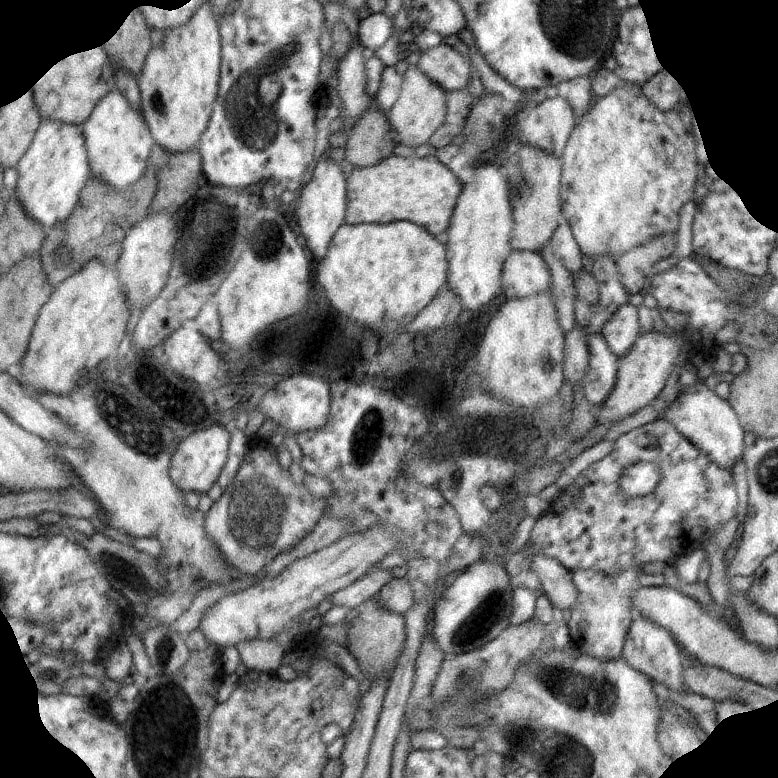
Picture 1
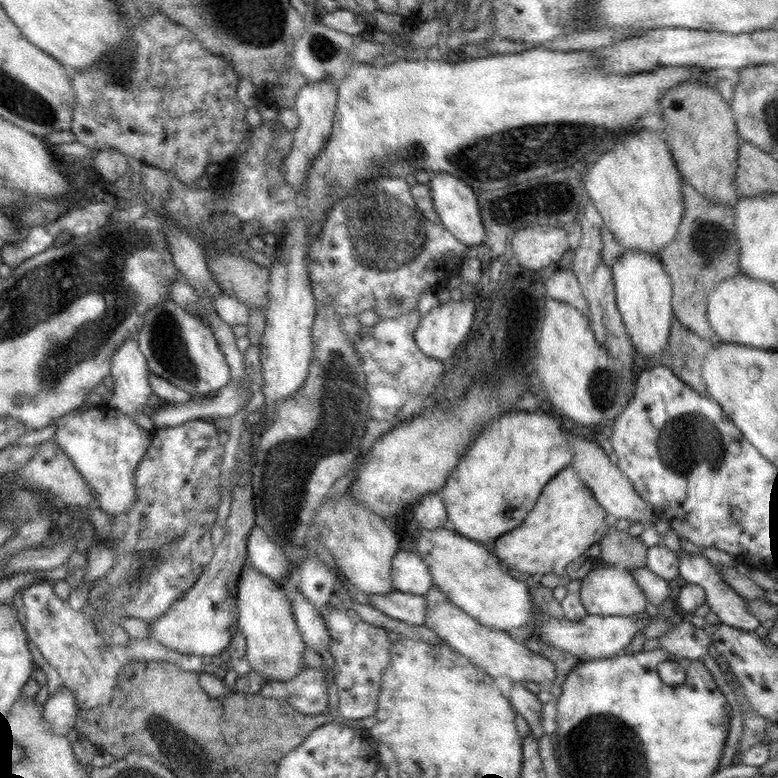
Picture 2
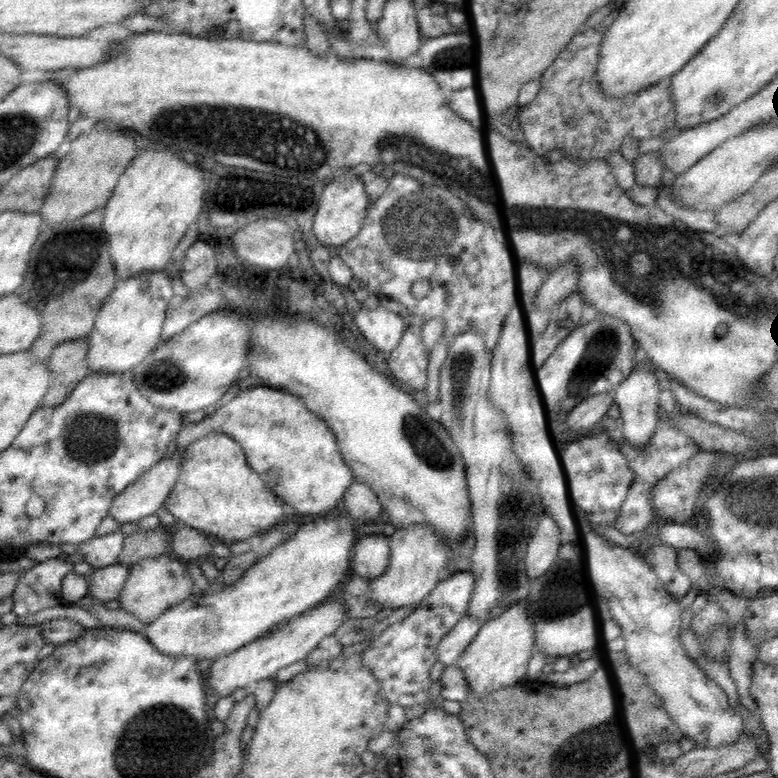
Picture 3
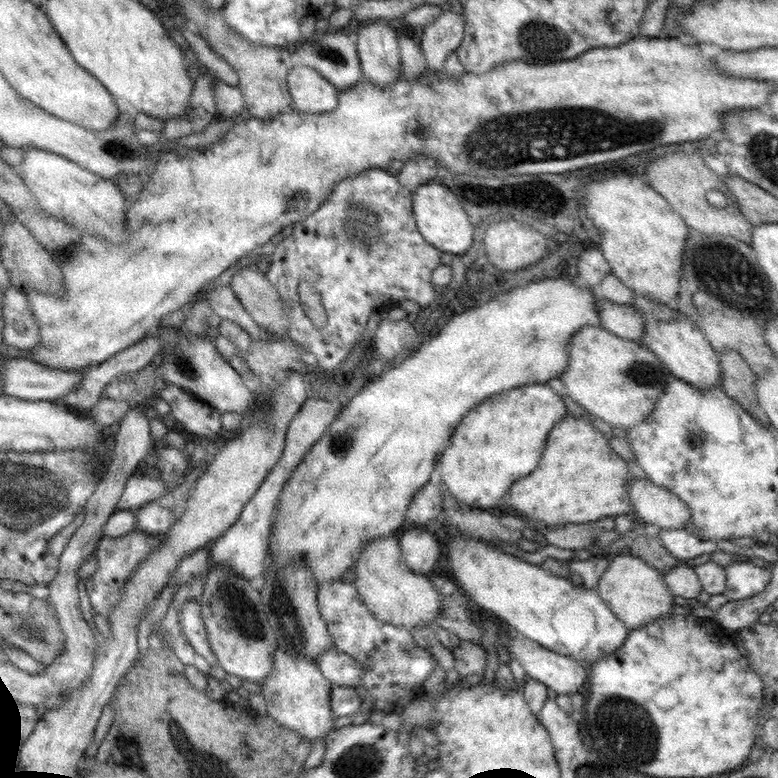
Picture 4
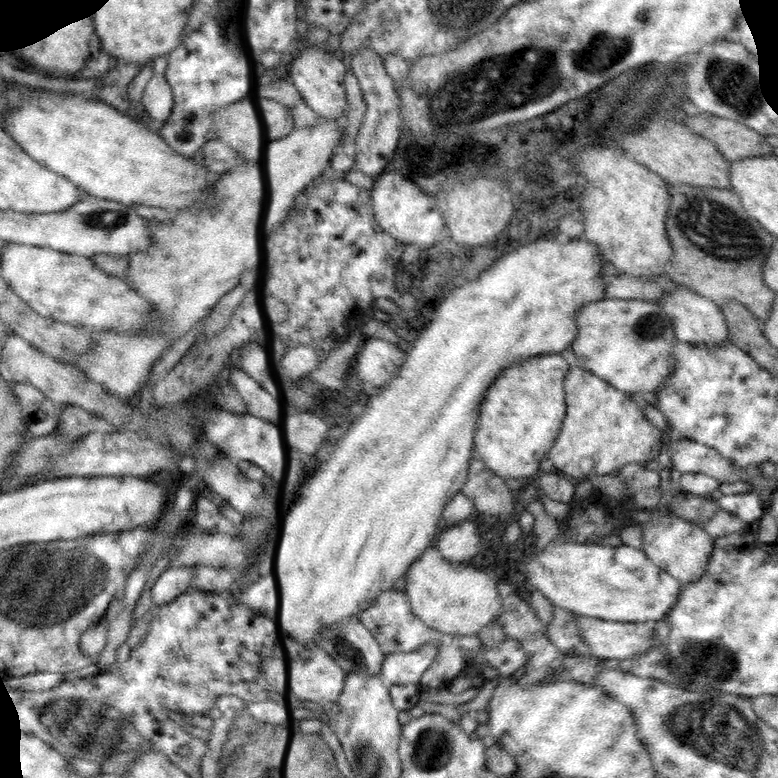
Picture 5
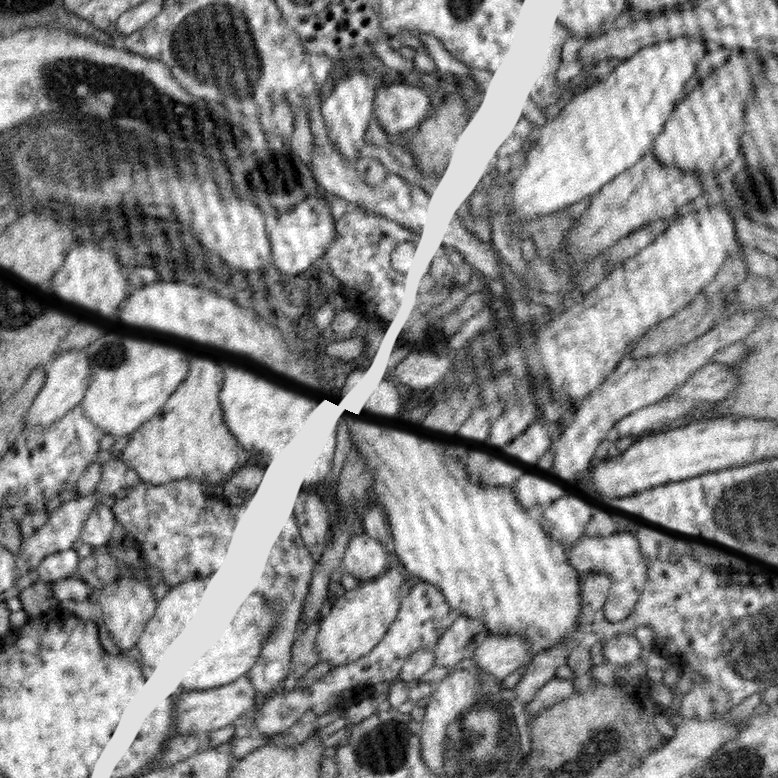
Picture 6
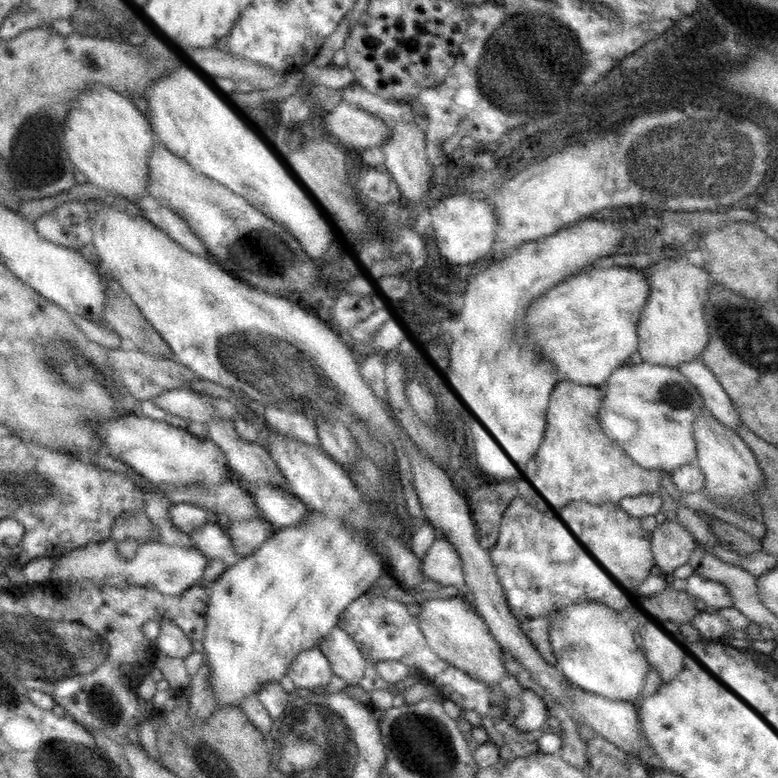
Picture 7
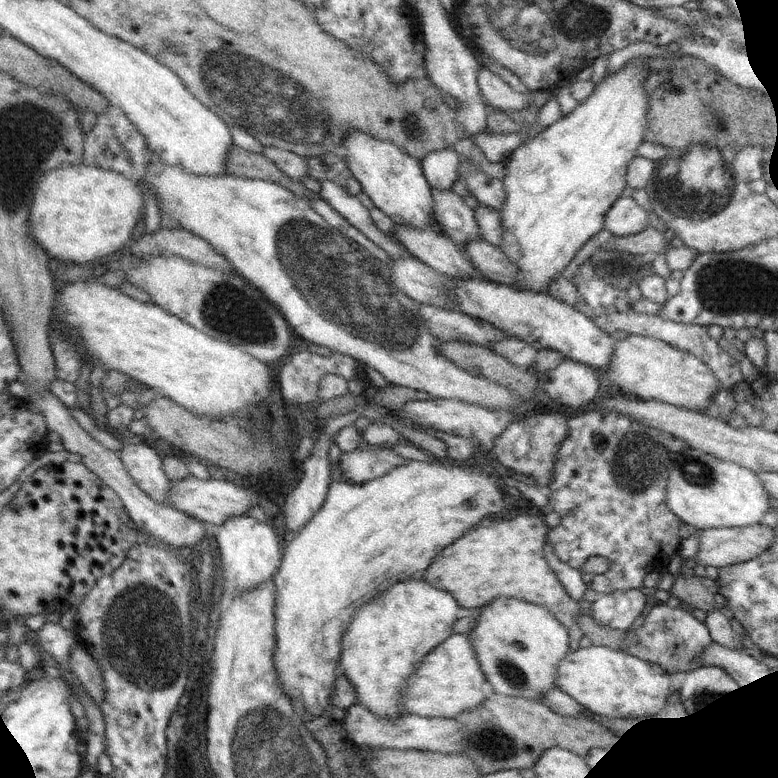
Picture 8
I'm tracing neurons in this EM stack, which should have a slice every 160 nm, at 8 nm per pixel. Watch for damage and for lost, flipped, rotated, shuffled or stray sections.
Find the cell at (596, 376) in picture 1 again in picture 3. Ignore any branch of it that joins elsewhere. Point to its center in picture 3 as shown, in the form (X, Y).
(545, 546)

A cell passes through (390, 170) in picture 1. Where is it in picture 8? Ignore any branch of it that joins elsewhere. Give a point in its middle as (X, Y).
(506, 558)

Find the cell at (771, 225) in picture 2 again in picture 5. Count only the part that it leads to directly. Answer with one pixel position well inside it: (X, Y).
(776, 192)

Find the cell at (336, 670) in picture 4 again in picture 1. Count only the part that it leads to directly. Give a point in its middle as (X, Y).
(621, 332)

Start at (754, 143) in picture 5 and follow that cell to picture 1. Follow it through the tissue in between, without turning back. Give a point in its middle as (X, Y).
(17, 237)

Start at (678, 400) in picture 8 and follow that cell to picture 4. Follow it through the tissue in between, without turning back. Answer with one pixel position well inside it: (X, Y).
(391, 592)

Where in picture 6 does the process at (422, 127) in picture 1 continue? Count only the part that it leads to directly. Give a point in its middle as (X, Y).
(126, 607)

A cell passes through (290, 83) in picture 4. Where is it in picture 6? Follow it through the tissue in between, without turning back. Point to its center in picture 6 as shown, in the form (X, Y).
(398, 109)

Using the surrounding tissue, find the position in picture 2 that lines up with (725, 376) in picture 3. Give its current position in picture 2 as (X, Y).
(53, 377)

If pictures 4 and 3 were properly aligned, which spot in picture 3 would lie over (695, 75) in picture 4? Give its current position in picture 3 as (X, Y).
(69, 61)

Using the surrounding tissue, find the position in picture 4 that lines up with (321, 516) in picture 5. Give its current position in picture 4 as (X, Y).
(309, 492)

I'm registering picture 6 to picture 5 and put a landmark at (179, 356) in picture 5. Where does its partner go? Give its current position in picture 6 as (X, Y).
(600, 337)

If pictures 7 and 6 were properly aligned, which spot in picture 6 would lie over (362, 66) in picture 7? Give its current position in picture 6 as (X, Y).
(381, 56)

